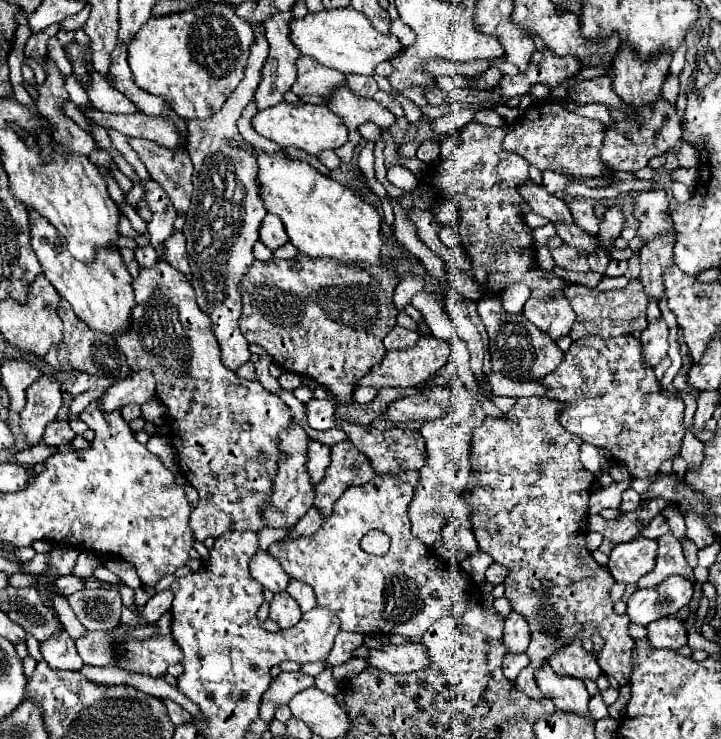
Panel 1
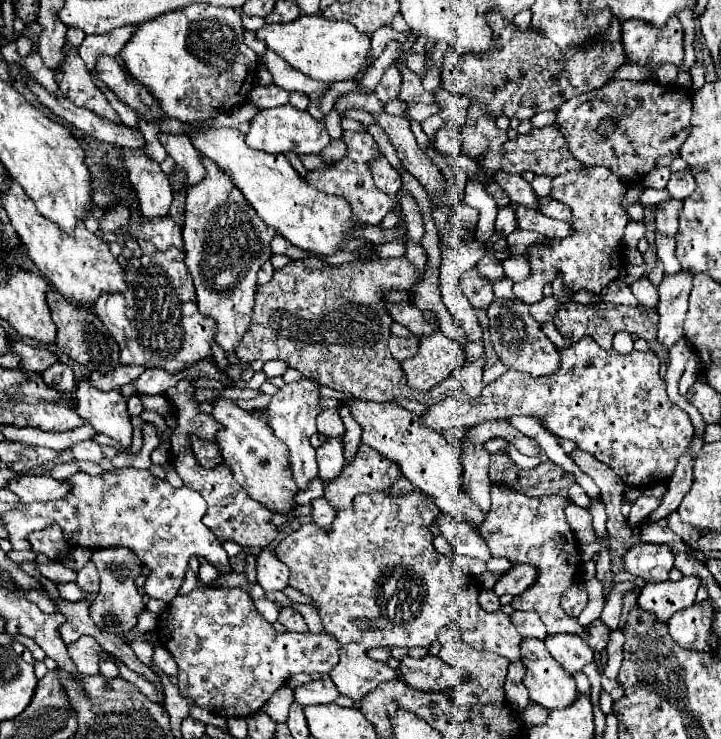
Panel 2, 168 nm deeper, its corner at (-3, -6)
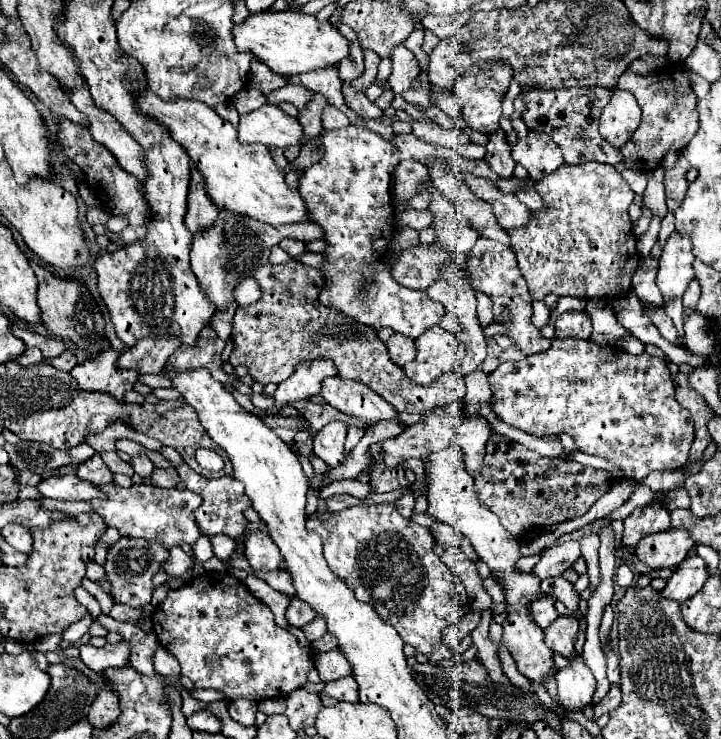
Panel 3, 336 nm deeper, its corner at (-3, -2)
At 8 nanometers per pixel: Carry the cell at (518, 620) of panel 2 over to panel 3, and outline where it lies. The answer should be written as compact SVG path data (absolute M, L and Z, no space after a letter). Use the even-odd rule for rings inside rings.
M544 597L544 599L536 601L536 605L530 605L532 607L530 617L536 619L536 623L540 623L542 629L546 629L558 617L558 613L554 609L554 601L556 601L554 597Z

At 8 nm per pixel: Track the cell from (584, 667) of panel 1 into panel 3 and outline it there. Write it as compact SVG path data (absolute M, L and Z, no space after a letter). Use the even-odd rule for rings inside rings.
M560 615L544 633L546 633L544 641L552 651L568 659L574 655L574 645L578 637L578 619L576 617Z

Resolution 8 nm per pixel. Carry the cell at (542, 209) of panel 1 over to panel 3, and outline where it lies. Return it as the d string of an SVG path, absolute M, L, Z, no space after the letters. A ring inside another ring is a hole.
M496 131L490 135L490 141L486 145L486 163L490 165L490 169L502 177L502 179L508 179L512 173L514 173L514 159L510 157L510 147L506 143L506 135L504 131Z

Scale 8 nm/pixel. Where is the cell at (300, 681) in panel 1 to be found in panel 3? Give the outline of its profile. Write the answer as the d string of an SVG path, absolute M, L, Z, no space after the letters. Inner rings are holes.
M354 677L328 681L318 695L320 697L322 695L330 695L330 697L336 697L340 701L358 701L358 683L356 683Z

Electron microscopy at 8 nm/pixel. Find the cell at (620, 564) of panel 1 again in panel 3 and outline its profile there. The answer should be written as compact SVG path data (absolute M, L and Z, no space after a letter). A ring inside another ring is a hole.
M668 529L646 535L636 547L636 555L648 567L678 567L686 559L686 553L692 545L694 543L688 531Z

